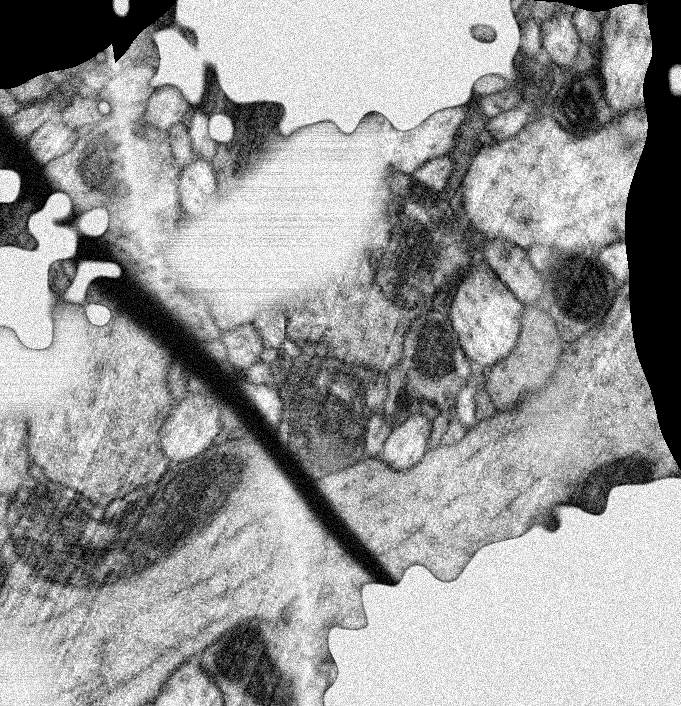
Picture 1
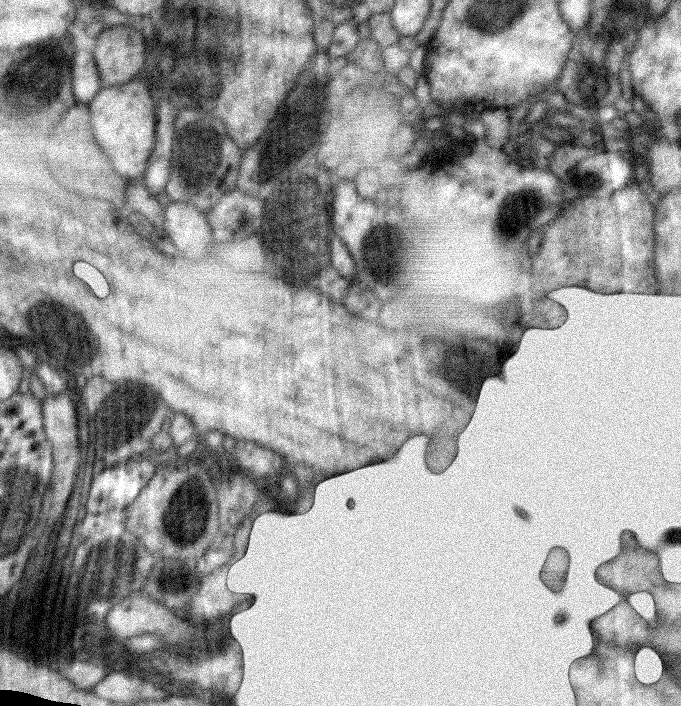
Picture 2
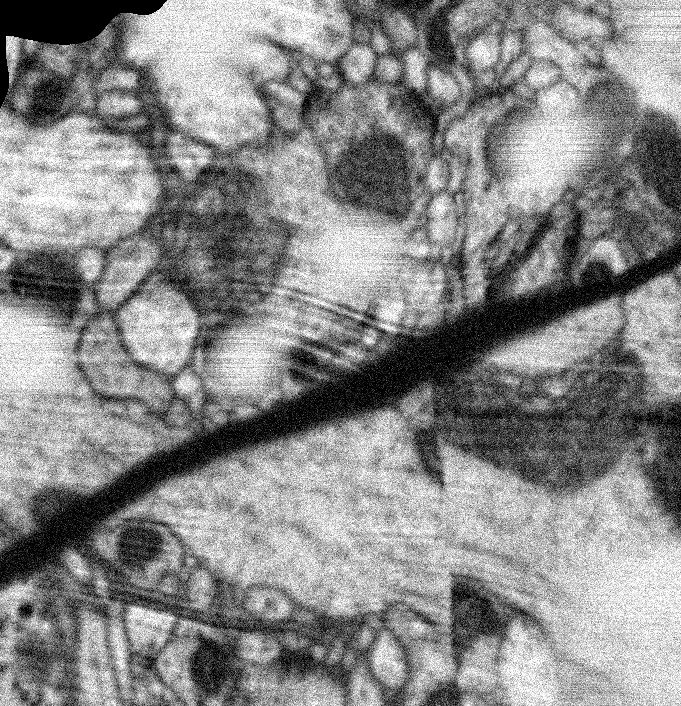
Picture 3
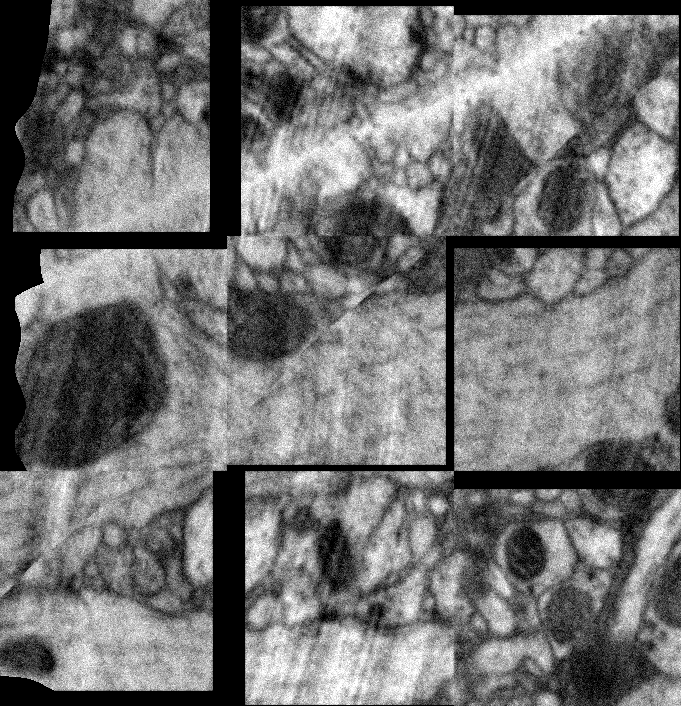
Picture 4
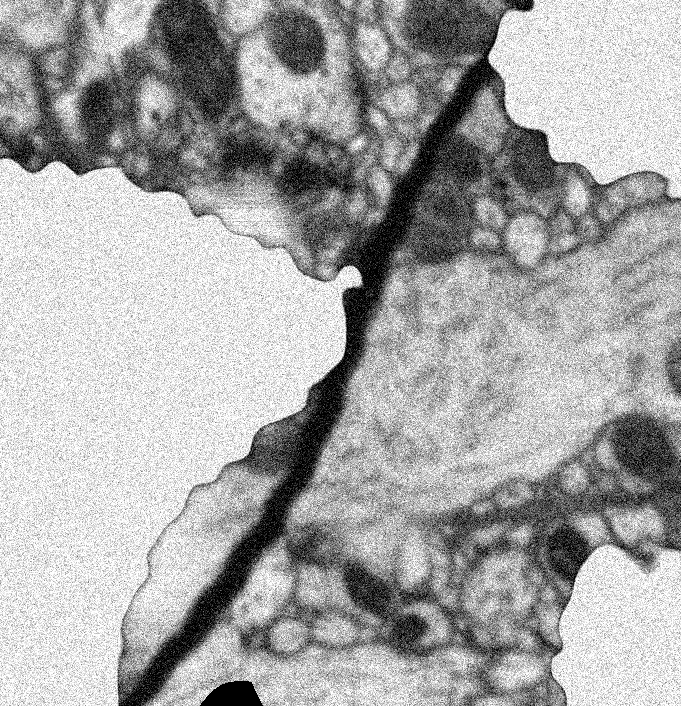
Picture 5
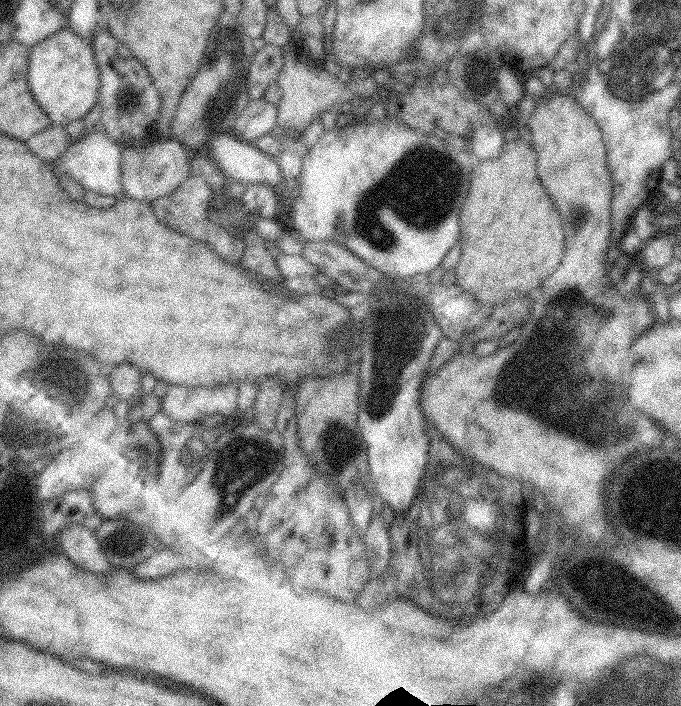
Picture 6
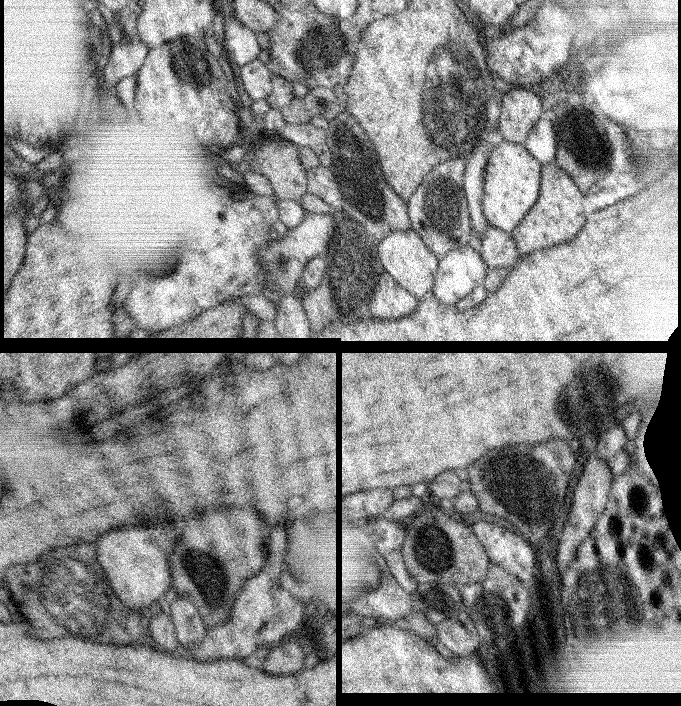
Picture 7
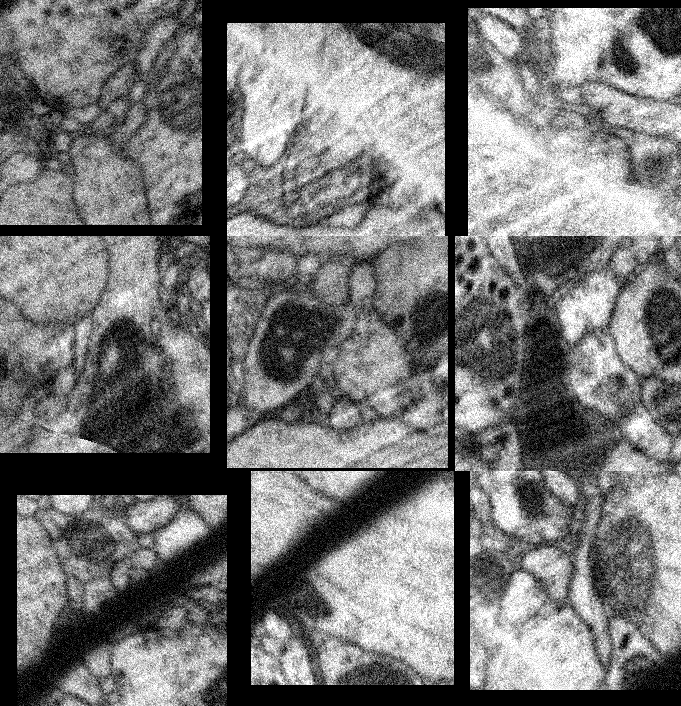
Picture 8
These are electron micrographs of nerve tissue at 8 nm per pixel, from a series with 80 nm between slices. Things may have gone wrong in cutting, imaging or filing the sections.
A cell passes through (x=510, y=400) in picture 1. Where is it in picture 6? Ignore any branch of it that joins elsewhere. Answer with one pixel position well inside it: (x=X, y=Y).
(x=3, y=103)

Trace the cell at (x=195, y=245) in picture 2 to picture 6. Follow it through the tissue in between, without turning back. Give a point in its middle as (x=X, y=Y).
(x=96, y=163)

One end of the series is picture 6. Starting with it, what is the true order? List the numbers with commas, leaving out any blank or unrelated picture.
6, 8, 7, 2, 4, 5, 3, 1

